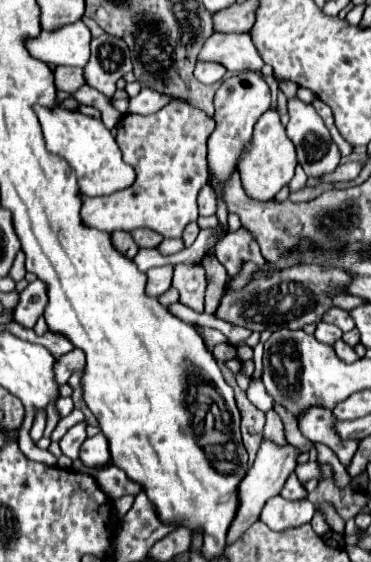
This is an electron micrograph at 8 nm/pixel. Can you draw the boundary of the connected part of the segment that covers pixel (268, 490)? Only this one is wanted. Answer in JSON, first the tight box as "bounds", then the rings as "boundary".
{"bounds":[228,440,300,544],"boundary":[[[268,440],[262,442],[252,468],[246,472],[246,476],[238,484],[238,510],[236,510],[234,522],[230,524],[230,530],[228,530],[228,544],[234,544],[260,518],[260,512],[262,512],[264,504],[272,496],[280,494],[286,478],[296,468],[298,454],[300,454],[300,450],[296,450],[292,444],[288,444],[288,446],[276,446],[276,444],[268,442]]]}

